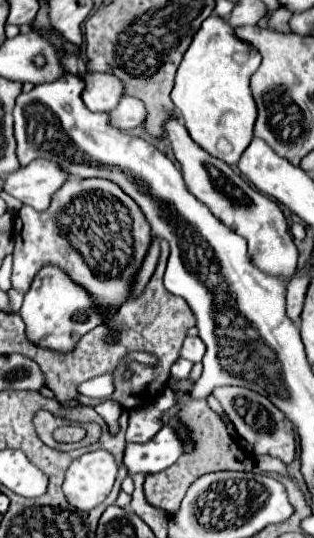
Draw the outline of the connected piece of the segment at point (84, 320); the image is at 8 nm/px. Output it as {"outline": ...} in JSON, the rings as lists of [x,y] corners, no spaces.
{"outline":[[[55,267],[41,269],[35,275],[35,281],[25,295],[19,315],[27,325],[27,339],[33,345],[39,345],[57,353],[73,351],[85,333],[101,325],[101,315],[95,309],[95,305],[91,305],[91,297],[87,297],[87,293],[79,289],[79,285],[71,285],[69,277]]]}

